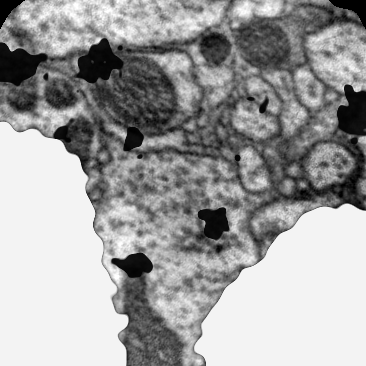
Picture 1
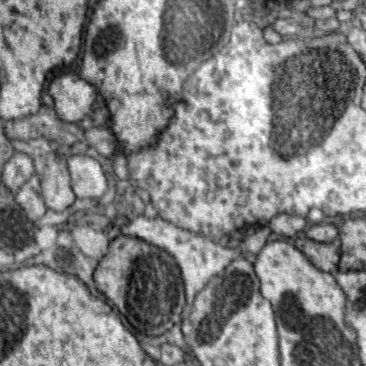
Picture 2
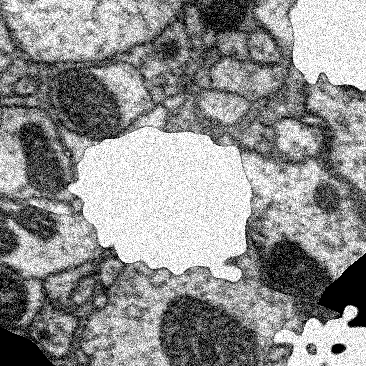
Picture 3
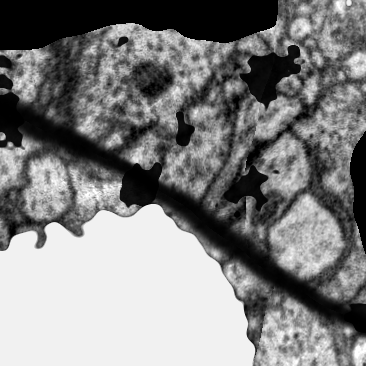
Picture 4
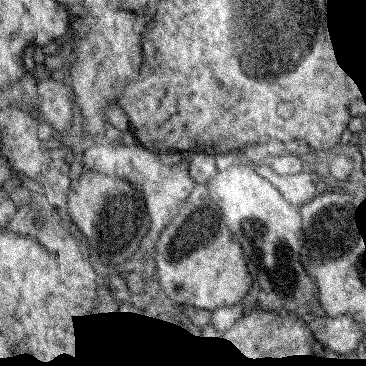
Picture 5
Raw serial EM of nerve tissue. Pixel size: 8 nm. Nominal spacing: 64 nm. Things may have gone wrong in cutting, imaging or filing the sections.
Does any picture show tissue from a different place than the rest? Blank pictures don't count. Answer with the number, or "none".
4

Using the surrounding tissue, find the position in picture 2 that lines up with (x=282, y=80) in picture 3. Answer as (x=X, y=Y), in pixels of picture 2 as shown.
(x=30, y=144)

